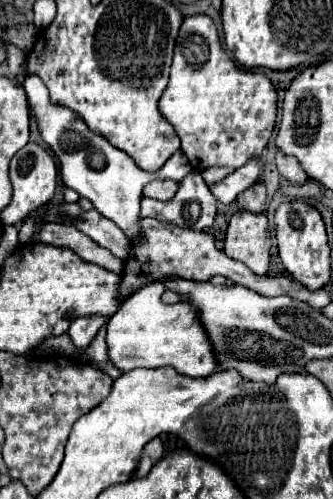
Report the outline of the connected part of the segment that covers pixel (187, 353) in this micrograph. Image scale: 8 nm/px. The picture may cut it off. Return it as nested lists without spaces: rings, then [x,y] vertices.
[[[153,283],[141,287],[137,293],[123,301],[121,309],[107,323],[107,345],[111,363],[121,369],[121,373],[135,367],[175,367],[181,375],[187,377],[205,377],[217,371],[217,359],[213,345],[197,319],[197,307],[191,303],[165,305],[161,301],[163,285]]]

